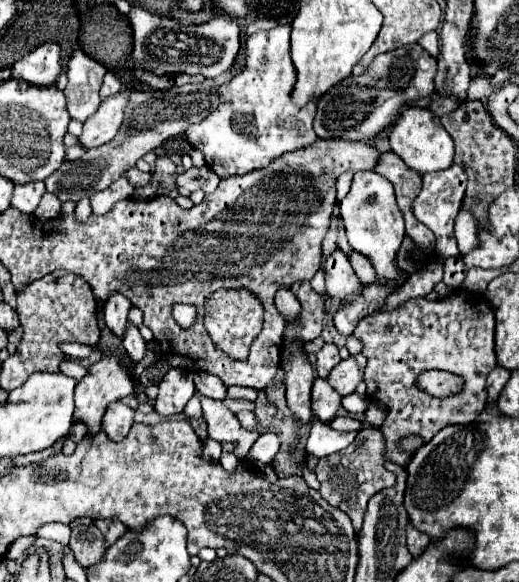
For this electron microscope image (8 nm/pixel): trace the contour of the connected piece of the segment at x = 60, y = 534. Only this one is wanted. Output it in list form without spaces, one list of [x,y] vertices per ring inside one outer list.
[[[44,523],[42,527],[38,527],[38,537],[44,539],[56,539],[62,545],[68,545],[70,539],[70,527],[64,523]]]

